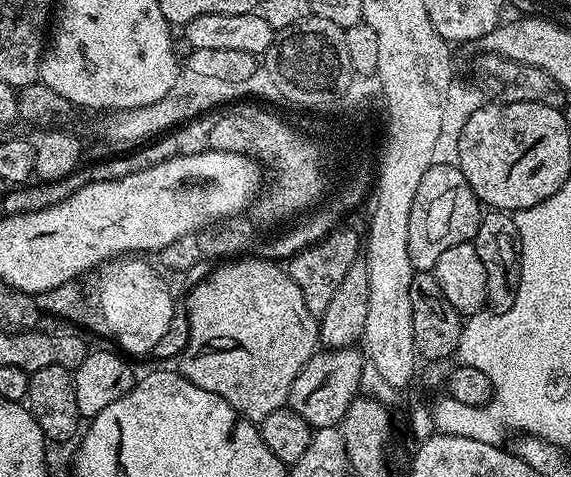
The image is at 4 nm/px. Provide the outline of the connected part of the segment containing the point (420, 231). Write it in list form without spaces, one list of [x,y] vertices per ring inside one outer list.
[[[436,163],[425,171],[425,176],[417,186],[417,196],[413,199],[413,211],[409,211],[409,259],[411,266],[421,273],[434,270],[437,259],[449,251],[449,247],[457,247],[457,243],[474,242],[481,216],[481,202],[475,197],[475,192],[469,187],[465,175],[454,164],[442,165]]]

